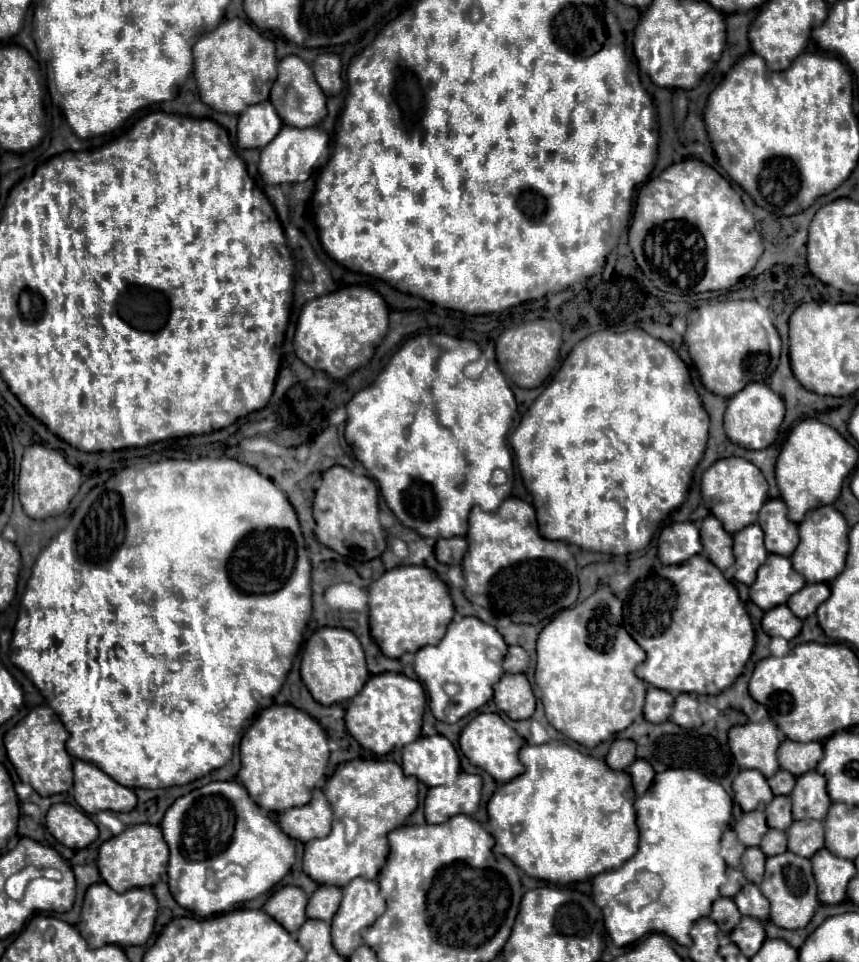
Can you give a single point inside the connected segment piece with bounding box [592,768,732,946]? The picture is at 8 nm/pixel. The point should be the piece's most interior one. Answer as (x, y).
(682, 817)

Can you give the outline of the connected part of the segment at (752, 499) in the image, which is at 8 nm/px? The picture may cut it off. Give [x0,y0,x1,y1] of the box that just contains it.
[702,458,768,534]

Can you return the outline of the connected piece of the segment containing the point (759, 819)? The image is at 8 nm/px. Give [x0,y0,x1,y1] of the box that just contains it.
[734,810,768,846]

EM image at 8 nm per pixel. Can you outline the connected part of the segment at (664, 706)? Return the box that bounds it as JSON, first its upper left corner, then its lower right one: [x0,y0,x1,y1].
[644,688,674,724]

